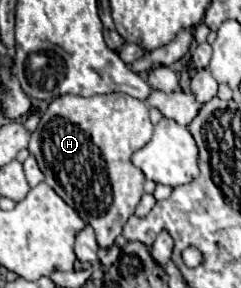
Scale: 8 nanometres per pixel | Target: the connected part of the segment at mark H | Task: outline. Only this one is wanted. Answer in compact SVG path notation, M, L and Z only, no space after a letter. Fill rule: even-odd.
M109 93L89 99L61 95L49 103L35 133L31 133L27 149L37 159L45 183L73 207L85 223L93 225L101 249L109 249L115 243L143 195L145 175L131 163L131 155L151 139L151 133L149 107L127 93Z

